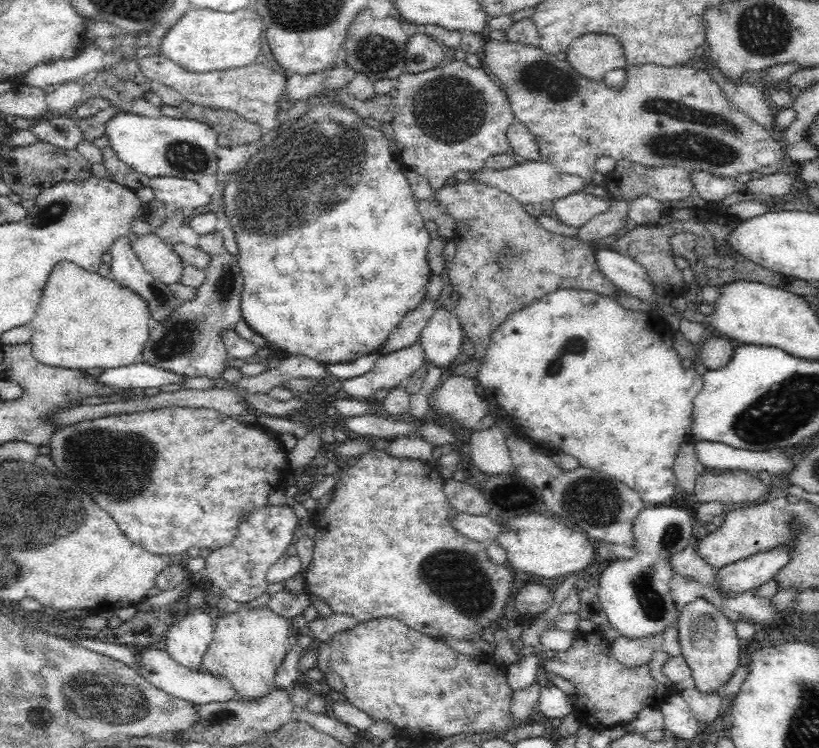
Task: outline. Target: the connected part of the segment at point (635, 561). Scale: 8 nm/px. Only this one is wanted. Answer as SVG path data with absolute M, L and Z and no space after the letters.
M646 505L632 520L633 546L630 548L635 553L634 558L616 558L600 574L597 587L609 624L621 635L632 640L662 635L664 628L677 623L681 611L676 609L672 598L672 580L676 573L670 560L695 543L696 524L693 521L688 510L664 505Z

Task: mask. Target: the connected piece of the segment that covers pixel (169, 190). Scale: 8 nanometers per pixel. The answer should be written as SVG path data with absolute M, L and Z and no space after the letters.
M156 177L150 181L155 198L166 204L174 204L179 210L204 207L212 201L196 181L180 177Z

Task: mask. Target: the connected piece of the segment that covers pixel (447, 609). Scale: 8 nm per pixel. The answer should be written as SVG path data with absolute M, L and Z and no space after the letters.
M372 449L350 462L350 464L343 466L342 474L335 484L333 499L325 509L322 518L316 521L317 534L314 539L314 543L316 543L314 546L314 561L304 571L305 588L308 594L312 593L314 596L320 596L322 600L330 605L332 613L352 616L358 620L358 623L391 617L402 621L406 627L420 630L420 632L424 630L428 636L448 634L448 636L458 638L458 640L480 638L476 634L478 626L486 628L490 622L498 620L504 614L504 606L510 600L510 592L512 592L512 574L508 572L508 568L490 562L487 558L487 552L481 547L480 542L470 540L468 536L462 535L462 533L456 531L456 528L452 527L452 524L448 523L448 519L451 519L454 510L451 510L450 505L446 502L443 481L444 478L434 465L415 458L396 458L388 454L385 449Z

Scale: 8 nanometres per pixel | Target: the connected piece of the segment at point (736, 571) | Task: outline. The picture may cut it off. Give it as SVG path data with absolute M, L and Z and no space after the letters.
M788 522L791 542L788 545L777 546L767 552L748 556L742 561L730 564L718 571L720 585L723 586L725 594L735 596L740 592L759 588L769 579L775 578L784 566L792 560L794 544L803 531L801 522Z

